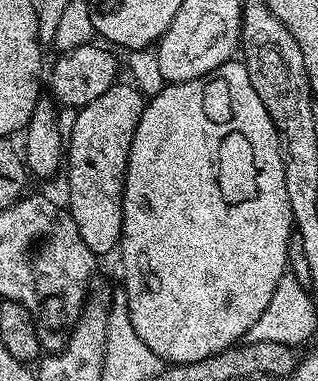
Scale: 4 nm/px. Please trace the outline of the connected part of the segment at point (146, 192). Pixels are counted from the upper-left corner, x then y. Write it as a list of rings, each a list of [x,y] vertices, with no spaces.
[[[231,59],[225,61],[220,67],[216,67],[208,75],[197,77],[191,81],[176,81],[166,83],[161,86],[163,89],[155,95],[154,98],[147,100],[142,106],[142,114],[140,115],[140,123],[134,132],[132,139],[132,147],[128,155],[128,167],[126,168],[126,186],[124,187],[124,195],[122,196],[122,239],[120,242],[120,254],[122,253],[122,269],[126,272],[126,286],[124,292],[126,294],[126,302],[132,319],[132,327],[136,327],[136,335],[140,335],[140,339],[144,339],[144,343],[148,343],[148,347],[152,347],[152,351],[164,363],[170,365],[187,365],[188,363],[196,363],[200,359],[208,359],[212,355],[216,355],[220,351],[229,349],[231,345],[239,344],[245,338],[246,332],[252,327],[252,323],[256,323],[256,319],[260,319],[260,315],[264,315],[264,311],[268,307],[268,303],[272,299],[272,295],[276,291],[276,283],[280,283],[280,279],[288,272],[288,243],[290,235],[294,229],[294,216],[292,215],[292,207],[288,203],[288,191],[284,181],[284,159],[282,158],[282,138],[278,135],[278,128],[274,126],[272,115],[268,115],[268,107],[264,107],[264,103],[260,99],[260,95],[256,91],[256,87],[252,87],[252,79],[248,79],[248,71],[245,64],[241,60]]]

